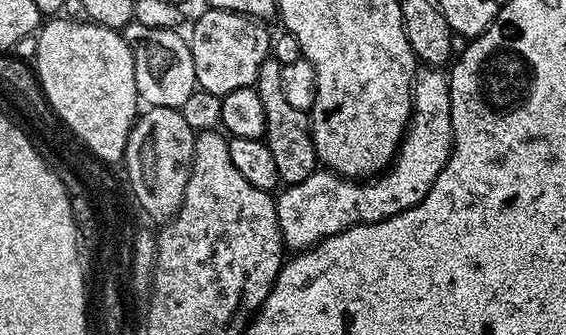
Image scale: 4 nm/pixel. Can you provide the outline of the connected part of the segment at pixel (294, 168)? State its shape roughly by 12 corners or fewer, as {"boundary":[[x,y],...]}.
{"boundary":[[271,55],[256,88],[283,186],[319,168],[310,119],[286,98]]}

